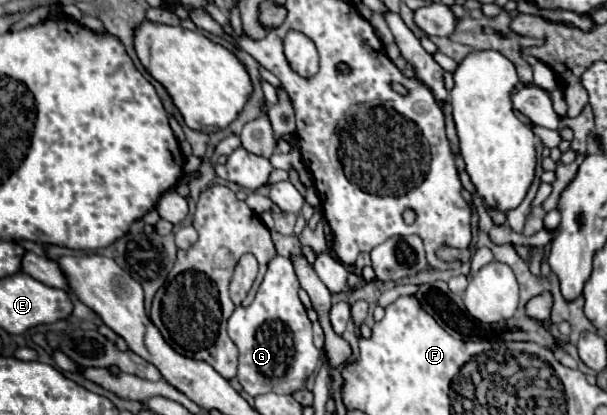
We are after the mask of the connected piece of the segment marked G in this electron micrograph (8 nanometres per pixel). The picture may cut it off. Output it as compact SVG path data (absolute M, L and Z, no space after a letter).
M278 255L268 263L266 277L264 277L254 301L248 307L238 305L228 319L228 335L240 351L240 365L238 365L236 377L240 381L240 385L244 387L244 391L252 397L262 395L262 393L270 393L270 391L294 393L306 385L306 379L314 373L314 369L318 365L320 351L312 343L312 323L310 323L306 309L298 297L298 289L300 289L300 283L294 273L292 261Z

